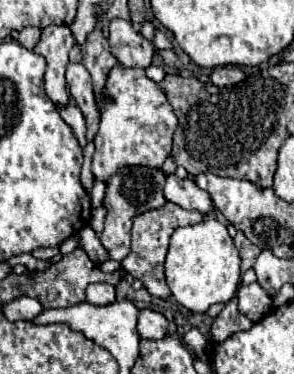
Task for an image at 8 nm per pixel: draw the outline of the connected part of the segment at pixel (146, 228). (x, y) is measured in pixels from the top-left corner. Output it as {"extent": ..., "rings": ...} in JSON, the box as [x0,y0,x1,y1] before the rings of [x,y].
{"extent":[122,202,204,298],"rings":[[[166,202],[162,208],[154,208],[148,212],[142,212],[138,216],[134,216],[134,226],[132,226],[132,246],[130,246],[130,254],[122,260],[122,268],[132,274],[134,278],[142,280],[144,288],[156,296],[156,298],[168,298],[170,296],[170,288],[166,284],[164,278],[164,258],[168,252],[168,240],[172,236],[172,232],[180,226],[192,226],[192,224],[200,224],[204,220],[202,212],[194,212],[194,210],[184,210],[178,208],[176,204]]]}

